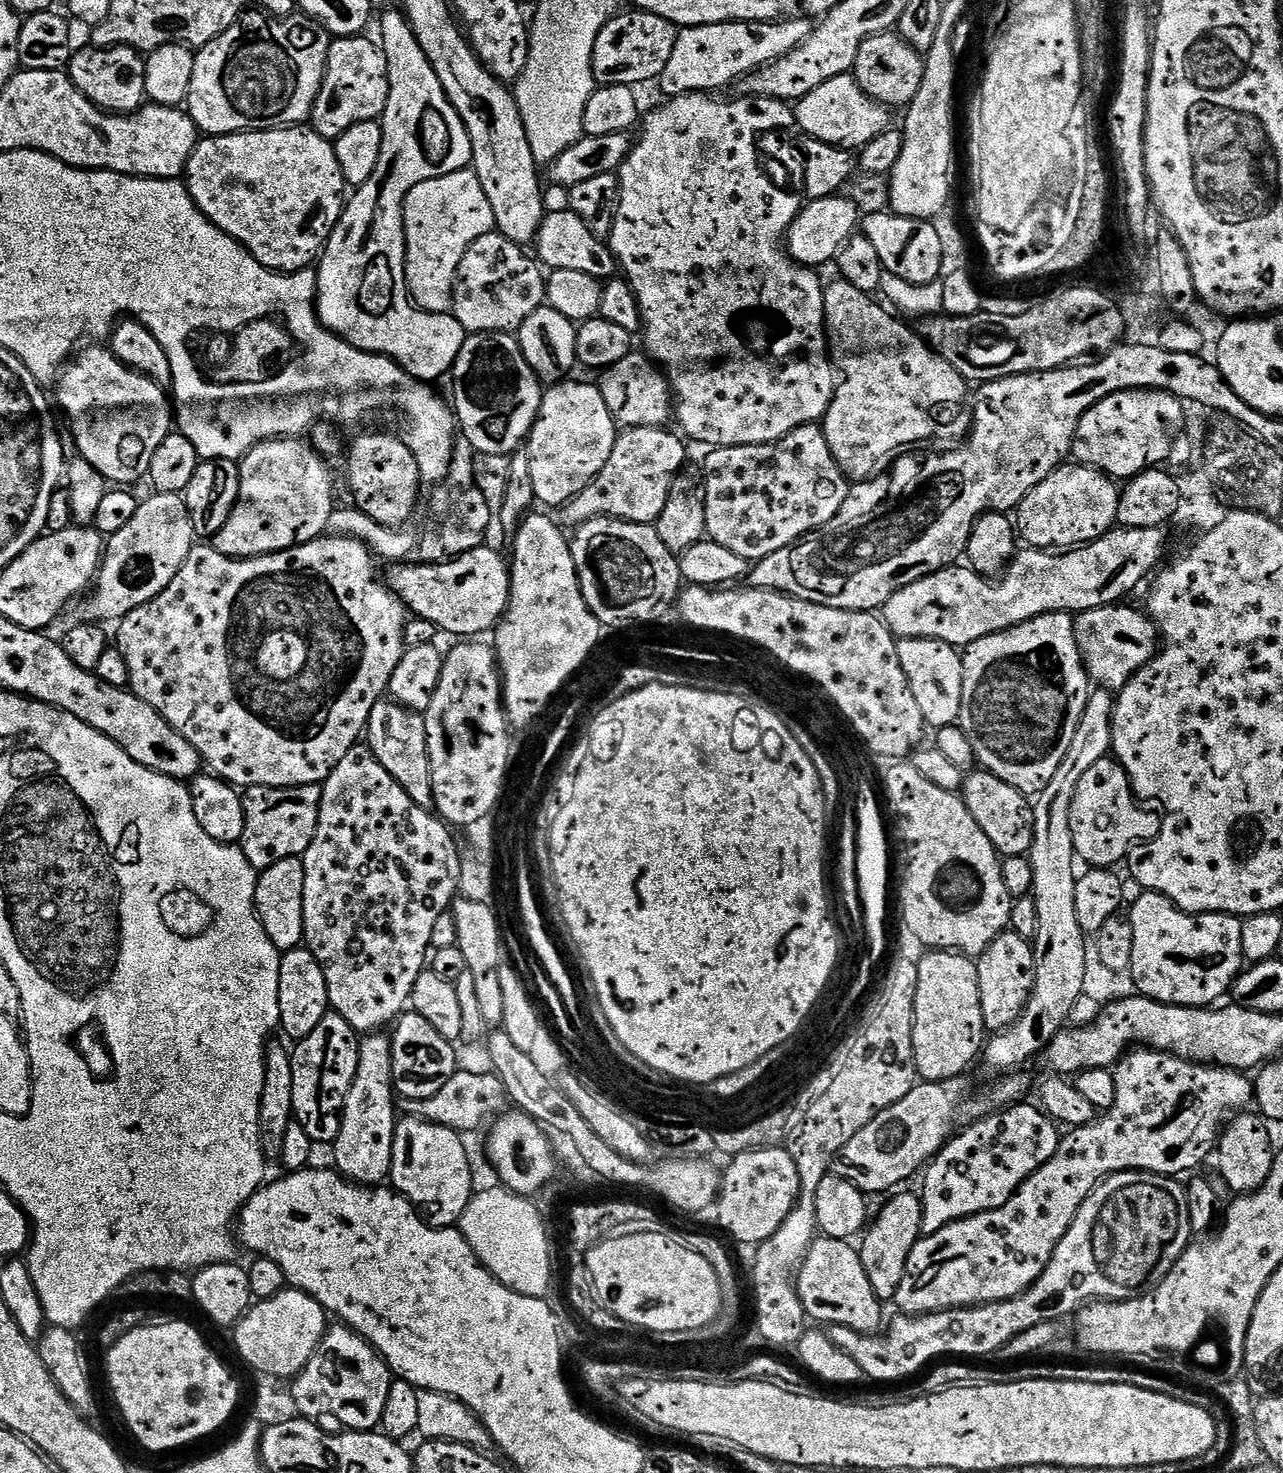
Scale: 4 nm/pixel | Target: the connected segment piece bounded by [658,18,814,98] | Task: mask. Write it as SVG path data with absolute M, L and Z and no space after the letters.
M784 18L770 24L703 24L677 31L674 50L666 70L658 77L665 97L684 96L688 92L711 93L712 88L731 85L742 76L755 72L763 64L788 56L813 30L811 19Z

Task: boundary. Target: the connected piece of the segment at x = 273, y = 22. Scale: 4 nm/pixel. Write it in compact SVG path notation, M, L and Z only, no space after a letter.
M263 10L243 12L222 35L196 52L186 111L197 129L208 136L229 136L231 132L264 130L269 126L303 125L312 115L332 41L330 33L310 16L274 16Z

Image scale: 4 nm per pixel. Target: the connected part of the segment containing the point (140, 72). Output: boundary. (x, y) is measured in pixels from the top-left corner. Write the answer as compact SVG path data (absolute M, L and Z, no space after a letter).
M87 46L73 51L68 62L67 74L72 85L86 94L95 104L109 114L132 114L146 100L145 57L134 48L97 48Z

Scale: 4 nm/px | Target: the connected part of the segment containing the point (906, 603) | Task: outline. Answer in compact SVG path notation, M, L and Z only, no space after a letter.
M1119 526L1113 527L1112 531L1106 533L1100 537L1099 540L1092 541L1091 544L1083 545L1079 548L1073 548L1071 550L1061 551L1059 554L1053 554L1048 550L1037 550L1035 548L1025 547L1023 550L1017 551L1016 555L1012 558L1012 563L1004 569L1002 573L1002 579L999 582L993 582L987 576L980 576L978 573L973 572L971 568L967 566L953 566L950 568L943 568L941 572L935 572L929 576L923 576L918 582L914 582L910 586L906 586L902 590L898 590L891 596L884 604L882 609L882 619L885 624L888 625L888 629L892 631L892 635L897 638L903 638L909 640L910 638L930 638L931 640L941 640L947 644L951 644L953 648L957 650L963 650L968 647L969 644L973 644L978 638L986 638L990 634L995 632L1004 632L1008 628L1018 626L1022 622L1032 620L1036 616L1041 616L1047 612L1070 612L1073 614L1079 614L1086 610L1094 610L1095 608L1101 608L1107 604L1115 604L1128 598L1128 595L1147 578L1148 575L1153 575L1152 570L1155 568L1156 563L1164 554L1164 543L1167 542L1168 536L1164 533L1163 527L1158 528L1122 528Z

